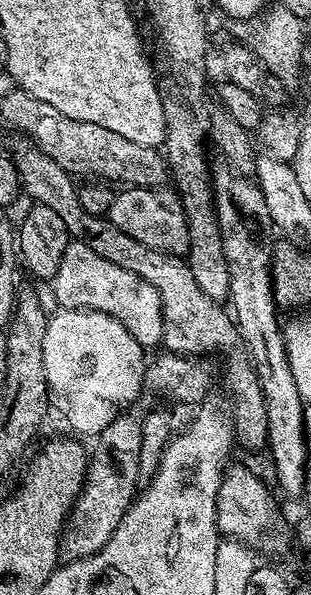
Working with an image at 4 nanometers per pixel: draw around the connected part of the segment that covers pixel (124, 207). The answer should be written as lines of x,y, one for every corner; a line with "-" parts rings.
132,186
115,193
110,202
110,222
120,232
132,236
140,244
165,254
185,255
190,249
190,229
186,227
186,213
177,193
170,188

